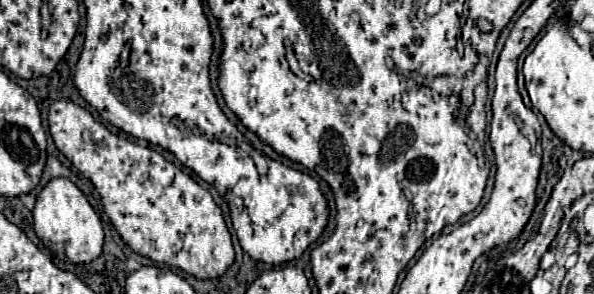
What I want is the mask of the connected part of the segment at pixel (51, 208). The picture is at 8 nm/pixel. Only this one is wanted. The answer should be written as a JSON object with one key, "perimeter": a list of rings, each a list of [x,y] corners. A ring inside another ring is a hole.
{"perimeter":[[[67,178],[51,180],[39,194],[33,208],[33,228],[37,238],[59,258],[71,264],[89,264],[103,250],[103,226],[85,194]]]}

